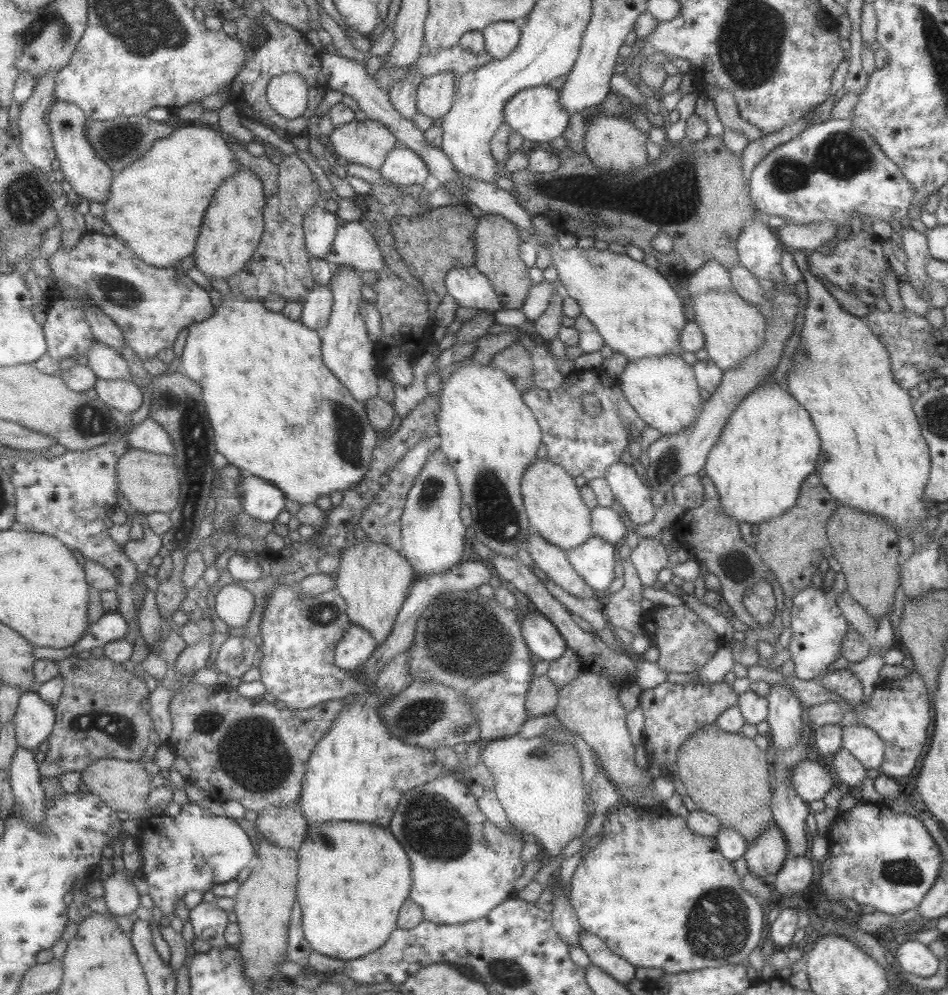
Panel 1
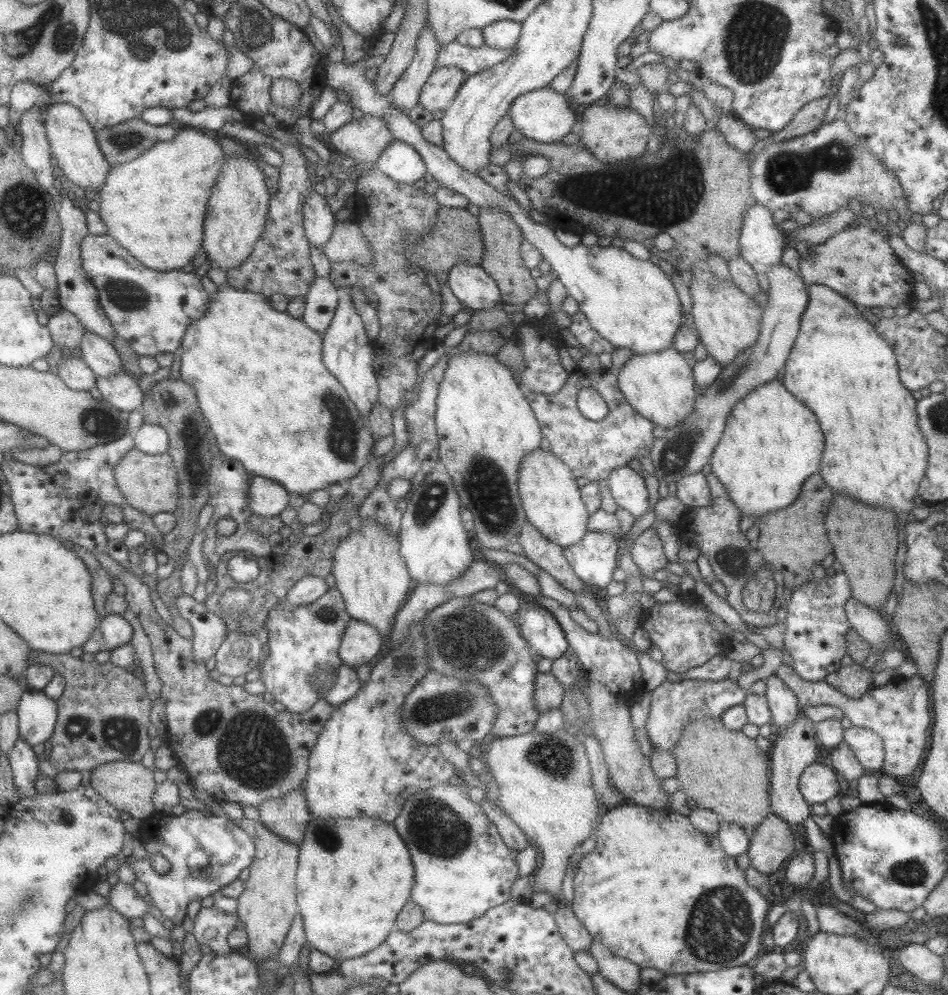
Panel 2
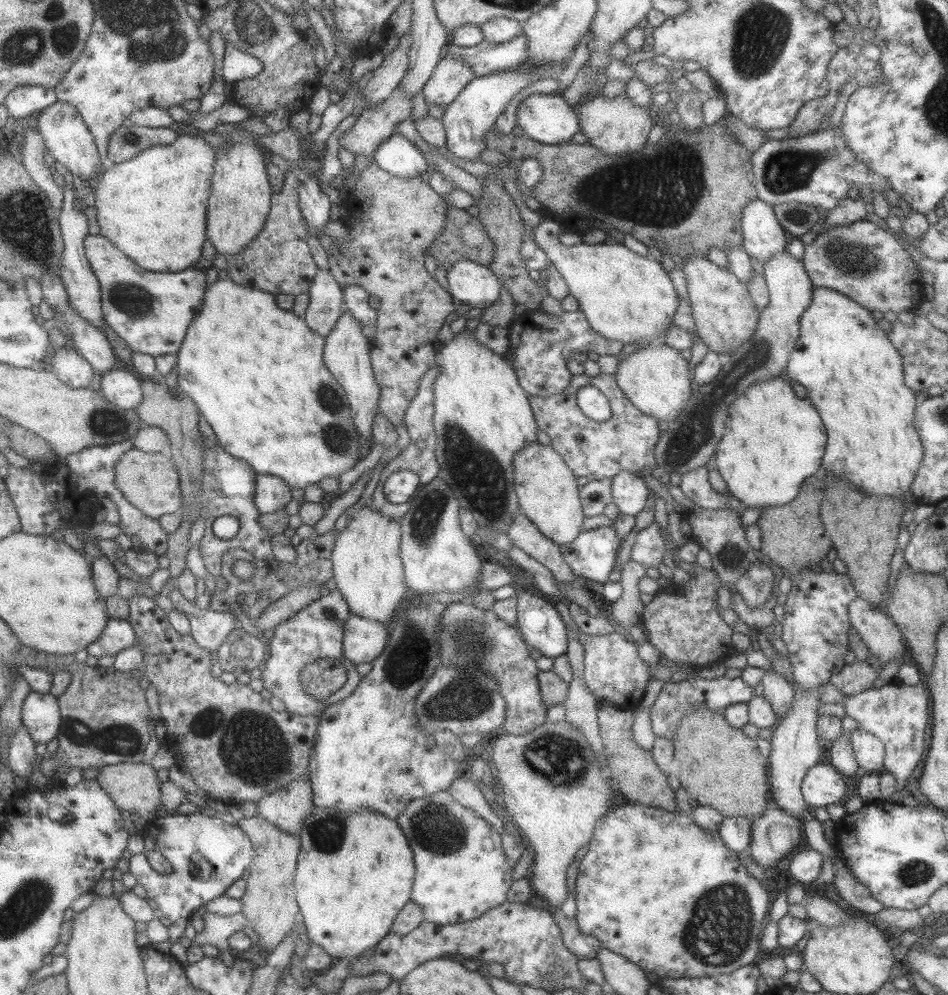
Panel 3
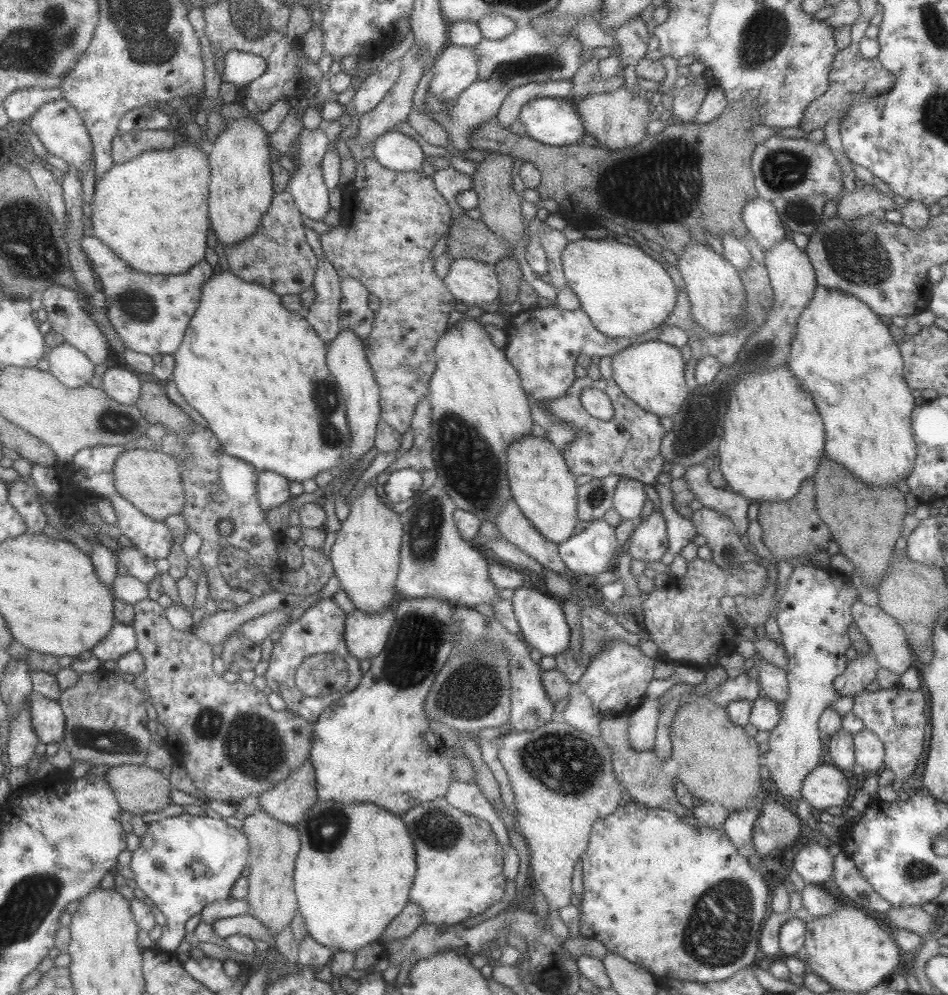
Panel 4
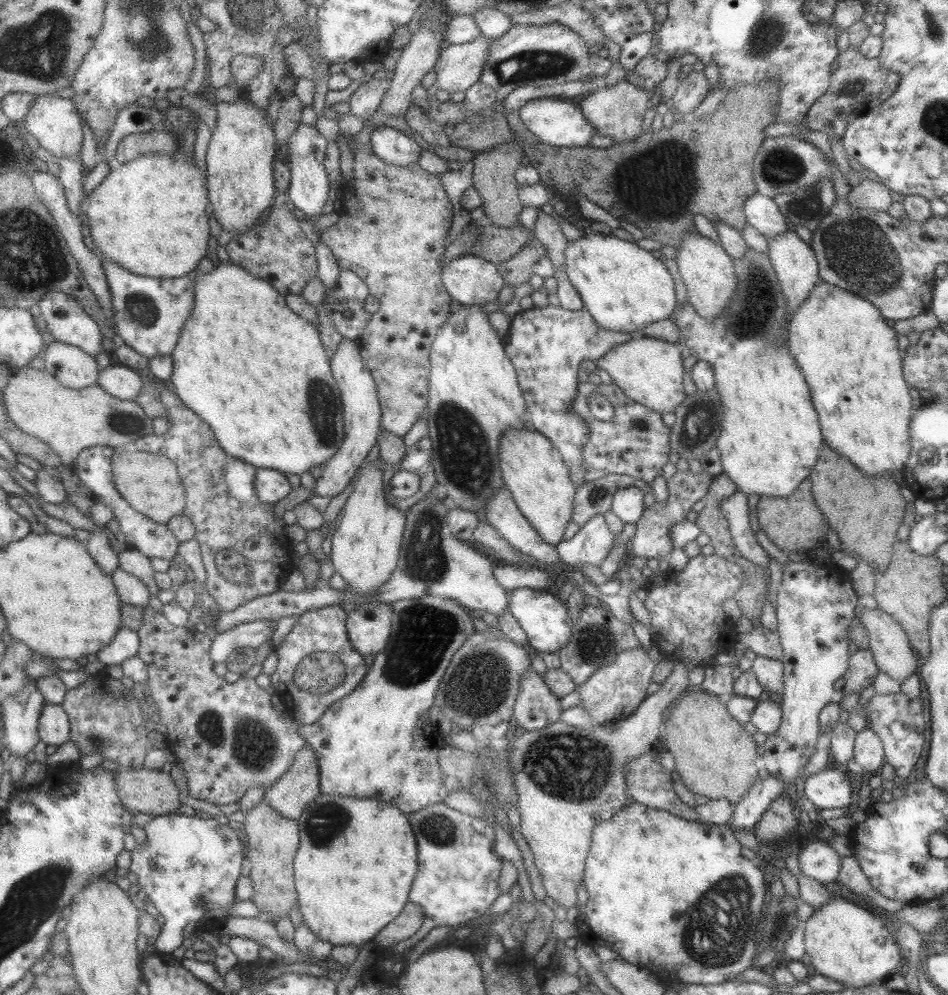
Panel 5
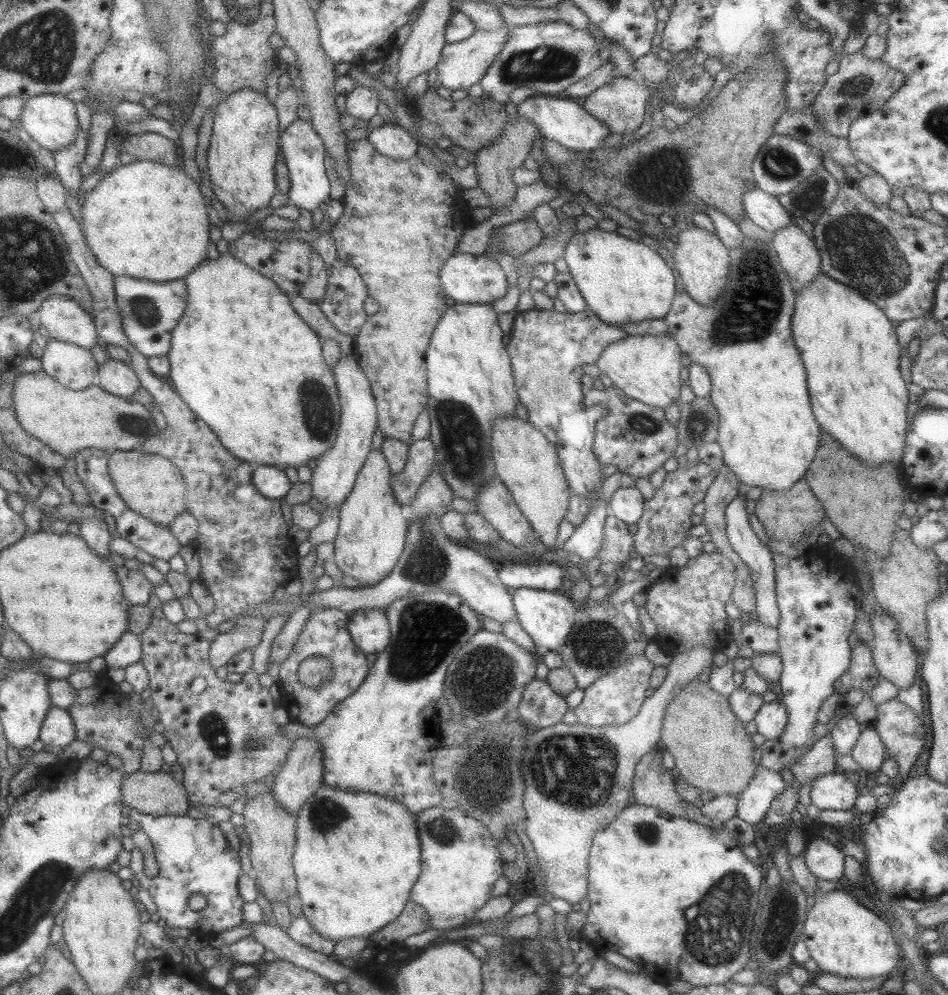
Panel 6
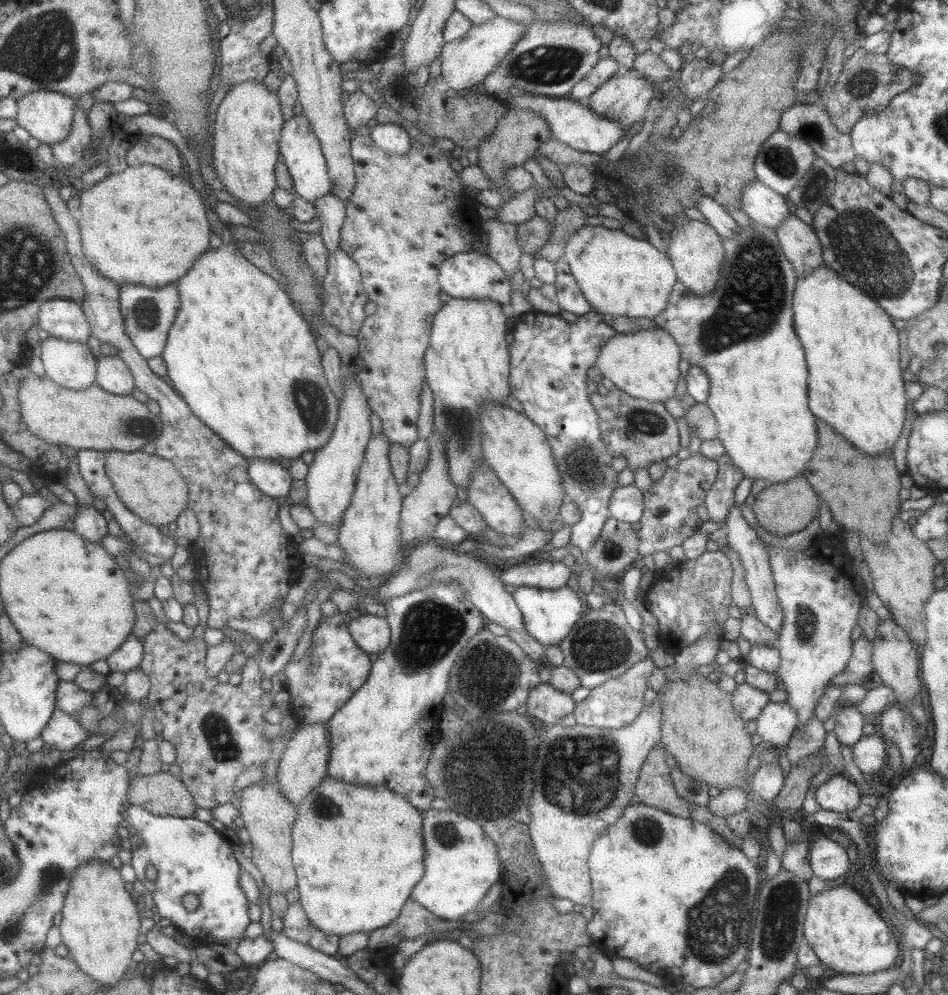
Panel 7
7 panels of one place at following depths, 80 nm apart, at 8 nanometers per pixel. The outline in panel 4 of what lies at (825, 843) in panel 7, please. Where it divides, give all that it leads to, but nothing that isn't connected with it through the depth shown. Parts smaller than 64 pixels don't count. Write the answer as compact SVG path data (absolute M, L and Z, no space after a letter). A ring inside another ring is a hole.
M809 842L795 854L792 868L804 884L830 884L833 876L832 855L833 850Z

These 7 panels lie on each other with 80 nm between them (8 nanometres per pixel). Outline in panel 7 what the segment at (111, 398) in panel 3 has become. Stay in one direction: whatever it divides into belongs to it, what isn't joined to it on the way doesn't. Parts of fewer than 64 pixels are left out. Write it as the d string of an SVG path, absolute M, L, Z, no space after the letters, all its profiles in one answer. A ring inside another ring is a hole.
M100 356L96 361L95 385L113 395L130 395L134 380L118 357Z

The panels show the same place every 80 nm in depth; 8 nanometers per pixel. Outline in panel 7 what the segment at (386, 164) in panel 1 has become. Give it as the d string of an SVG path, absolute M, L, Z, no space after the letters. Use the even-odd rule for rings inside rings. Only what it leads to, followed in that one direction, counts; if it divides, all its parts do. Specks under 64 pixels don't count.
M377 123L368 135L377 148L389 154L408 154L411 140L407 132L395 123Z

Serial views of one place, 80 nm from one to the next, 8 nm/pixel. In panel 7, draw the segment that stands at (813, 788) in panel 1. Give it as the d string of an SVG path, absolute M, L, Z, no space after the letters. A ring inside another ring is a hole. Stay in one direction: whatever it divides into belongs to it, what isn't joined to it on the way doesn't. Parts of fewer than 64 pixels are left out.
M832 774L814 791L815 803L822 810L849 812L859 804L860 790L846 774Z

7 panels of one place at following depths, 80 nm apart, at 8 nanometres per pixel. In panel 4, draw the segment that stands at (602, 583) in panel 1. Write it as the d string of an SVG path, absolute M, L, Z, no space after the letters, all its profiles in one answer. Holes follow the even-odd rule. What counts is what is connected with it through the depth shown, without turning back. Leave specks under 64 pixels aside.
M603 520L590 522L583 530L558 544L558 555L568 574L596 576L608 570L617 540L614 528Z

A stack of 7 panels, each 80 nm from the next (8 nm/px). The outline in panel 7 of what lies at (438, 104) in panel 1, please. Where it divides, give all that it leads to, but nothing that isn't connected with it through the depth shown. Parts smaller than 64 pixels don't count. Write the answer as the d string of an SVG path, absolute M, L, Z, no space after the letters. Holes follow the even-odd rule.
M495 15L485 24L472 24L461 37L451 42L444 42L440 52L440 80L442 87L461 90L473 88L499 64L507 51L519 40L527 22L513 22Z

